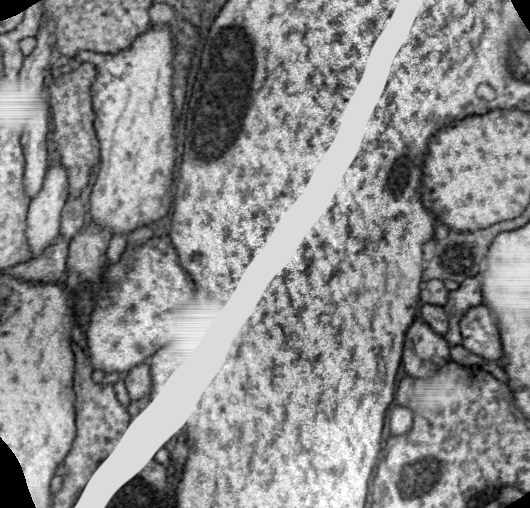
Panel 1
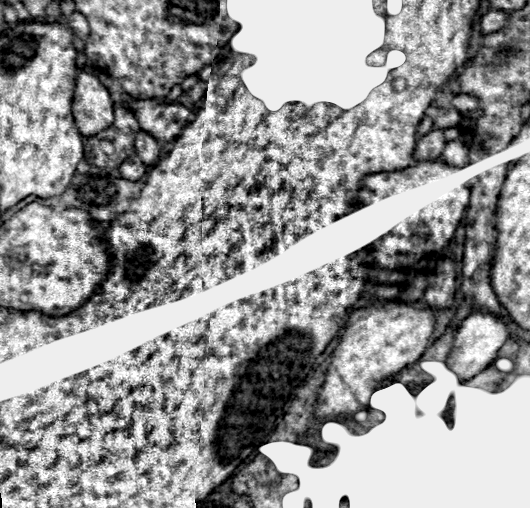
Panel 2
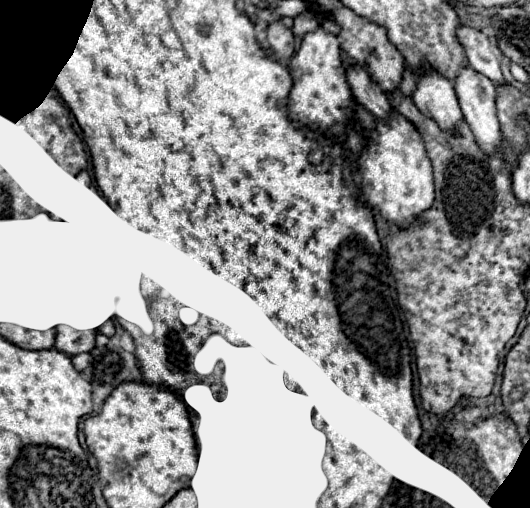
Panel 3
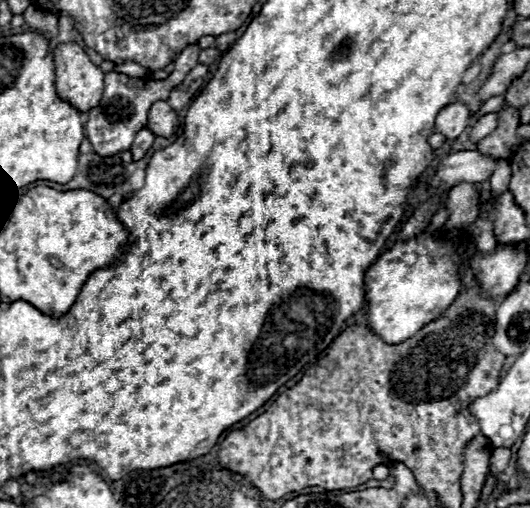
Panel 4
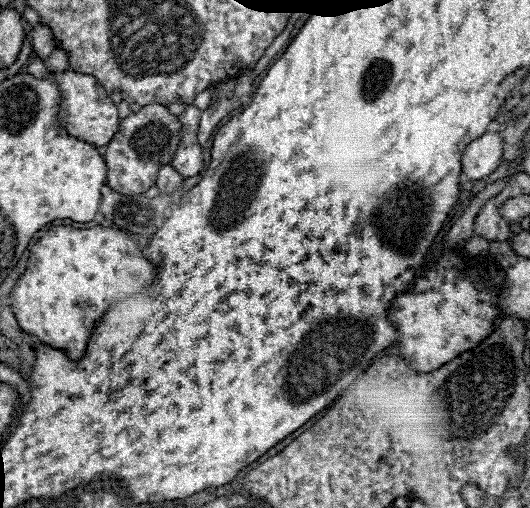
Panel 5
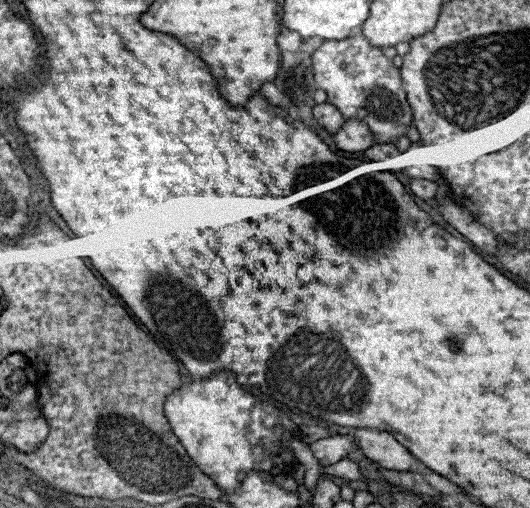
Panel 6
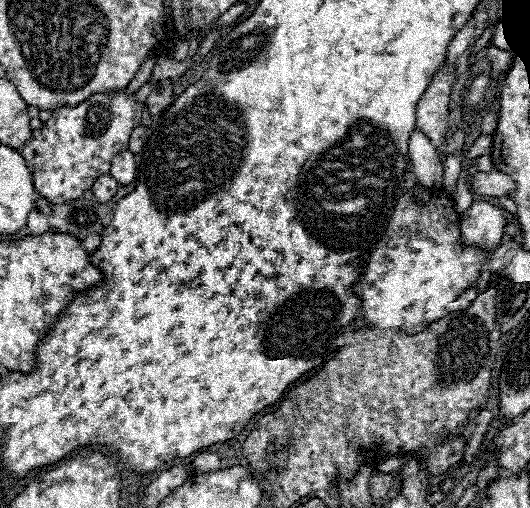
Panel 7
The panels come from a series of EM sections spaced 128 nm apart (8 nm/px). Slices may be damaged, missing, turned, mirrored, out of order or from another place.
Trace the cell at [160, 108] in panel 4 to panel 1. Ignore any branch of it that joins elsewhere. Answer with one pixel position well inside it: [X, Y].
[435, 317]

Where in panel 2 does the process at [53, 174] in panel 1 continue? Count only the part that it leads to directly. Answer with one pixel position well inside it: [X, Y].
[481, 336]

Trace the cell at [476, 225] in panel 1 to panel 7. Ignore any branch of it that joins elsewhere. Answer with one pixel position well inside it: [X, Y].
[19, 287]

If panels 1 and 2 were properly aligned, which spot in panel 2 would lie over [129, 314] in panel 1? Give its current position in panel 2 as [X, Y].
[413, 240]

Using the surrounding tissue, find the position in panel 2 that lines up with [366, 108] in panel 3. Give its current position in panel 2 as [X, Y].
[437, 260]

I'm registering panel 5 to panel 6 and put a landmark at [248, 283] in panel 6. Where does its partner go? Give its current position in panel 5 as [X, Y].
[312, 276]

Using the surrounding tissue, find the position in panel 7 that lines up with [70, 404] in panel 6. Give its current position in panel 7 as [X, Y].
[400, 438]

